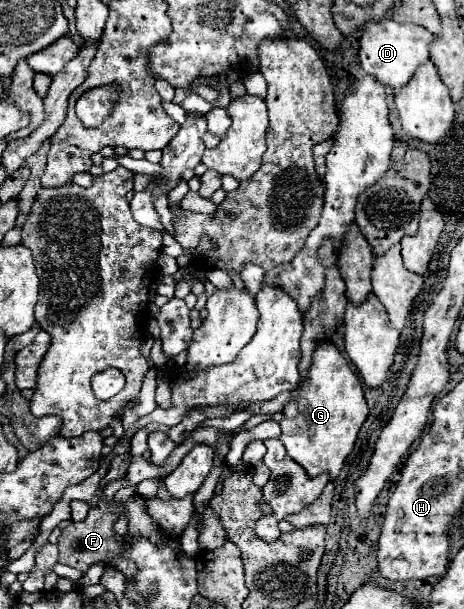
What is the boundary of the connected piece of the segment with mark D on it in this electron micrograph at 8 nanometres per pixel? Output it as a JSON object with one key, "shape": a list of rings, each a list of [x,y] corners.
{"shape":[[[384,18],[380,22],[368,22],[362,28],[360,38],[360,64],[362,68],[374,76],[380,84],[390,86],[394,90],[404,88],[408,80],[416,74],[416,68],[424,64],[424,60],[430,60],[430,46],[434,42],[434,36],[416,24],[398,24],[390,18]]]}

